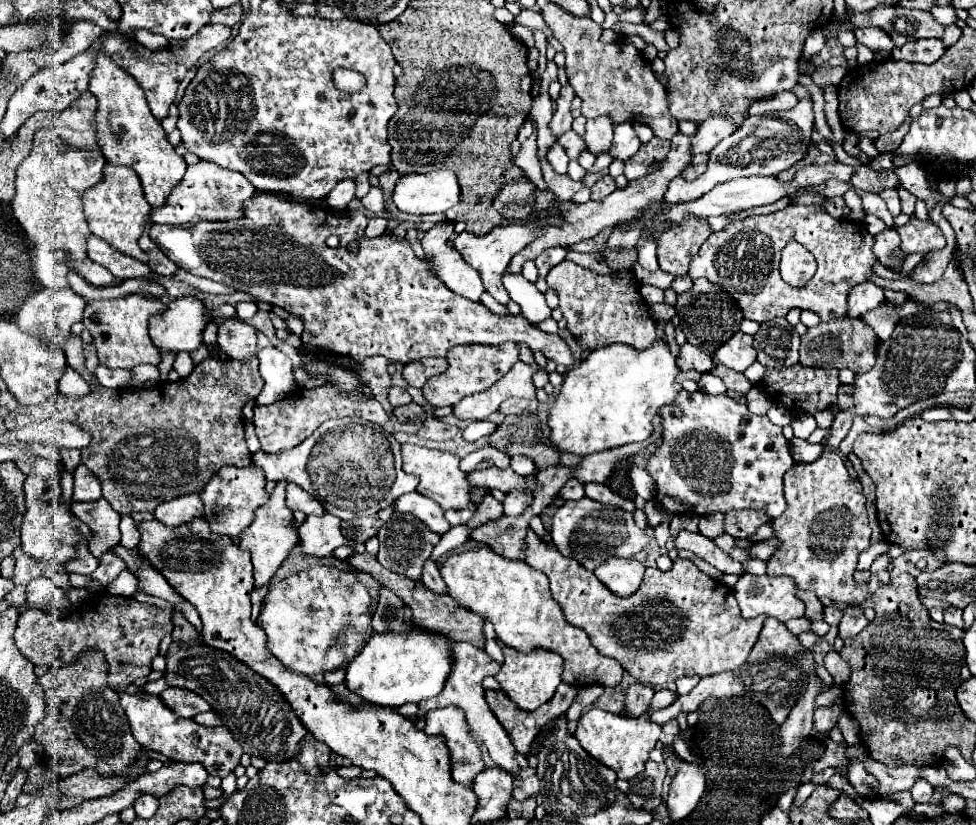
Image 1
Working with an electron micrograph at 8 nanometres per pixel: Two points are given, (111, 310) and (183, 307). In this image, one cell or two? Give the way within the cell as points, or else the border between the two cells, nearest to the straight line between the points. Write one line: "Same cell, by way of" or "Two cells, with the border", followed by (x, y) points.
Two cells, with the border (162, 352), (153, 343), (149, 335), (149, 327), (150, 320), (158, 314), (163, 314), (167, 310), (168, 305)

